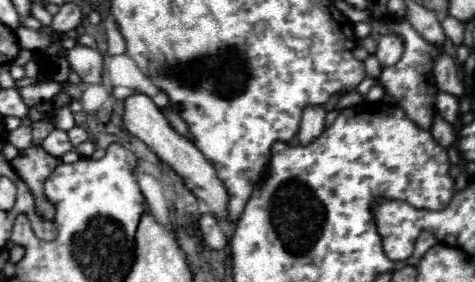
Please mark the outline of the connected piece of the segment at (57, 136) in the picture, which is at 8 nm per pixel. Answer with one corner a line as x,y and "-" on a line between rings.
52,130
52,132
44,138
42,148
44,148
48,154
60,158
60,156
66,154
68,150
72,150
72,144
70,144
68,134
66,134
64,130

